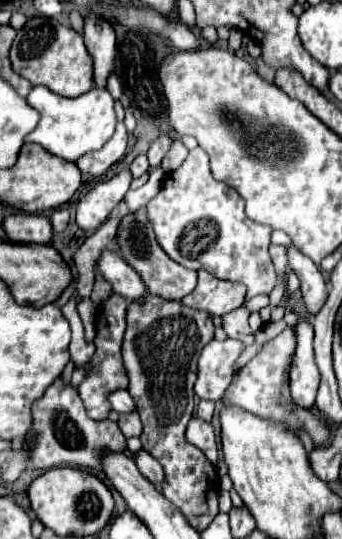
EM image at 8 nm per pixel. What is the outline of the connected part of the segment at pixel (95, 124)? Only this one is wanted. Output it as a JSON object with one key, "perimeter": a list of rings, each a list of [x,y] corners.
{"perimeter":[[[35,85],[27,95],[27,101],[41,113],[39,125],[25,137],[27,143],[39,143],[49,149],[53,155],[63,157],[67,161],[77,161],[81,155],[101,149],[115,131],[117,115],[115,101],[107,89],[93,87],[91,91],[79,97],[61,97],[51,93],[43,85]]]}

